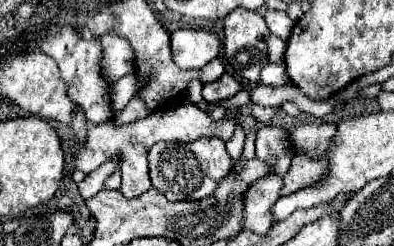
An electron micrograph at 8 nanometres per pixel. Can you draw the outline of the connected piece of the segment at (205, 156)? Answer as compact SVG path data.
M202 138L196 142L158 142L148 152L150 180L170 202L202 200L214 192L218 182L230 172L232 158L218 138Z

